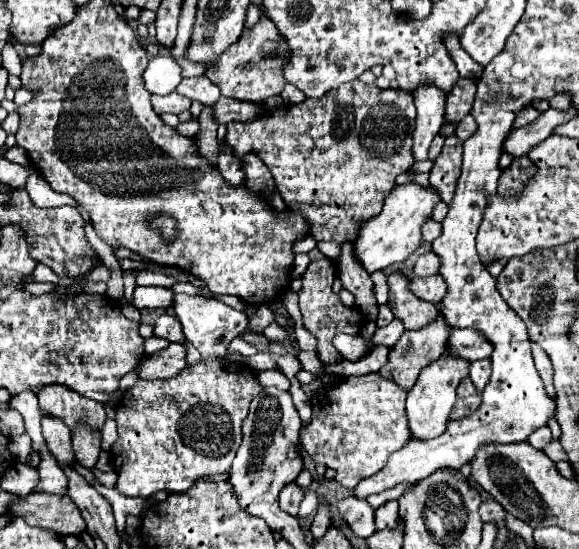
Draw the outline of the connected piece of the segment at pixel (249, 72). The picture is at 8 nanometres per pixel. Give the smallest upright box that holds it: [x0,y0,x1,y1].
[207,18,289,102]

